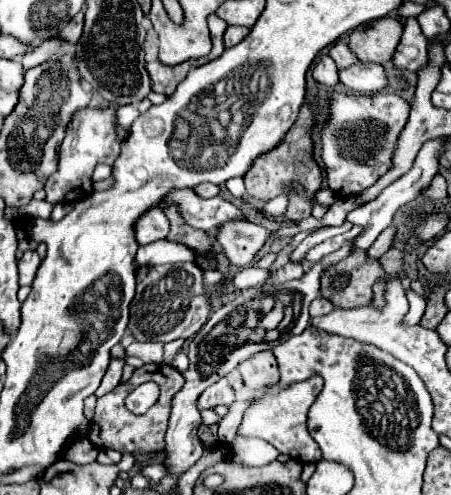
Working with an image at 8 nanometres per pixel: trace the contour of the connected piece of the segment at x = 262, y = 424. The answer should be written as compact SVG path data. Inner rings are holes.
M314 376L304 382L294 382L276 394L268 392L266 388L258 390L254 394L250 406L244 412L242 424L238 426L238 436L262 438L268 444L272 444L280 454L286 454L302 464L306 464L306 462L316 464L318 460L322 460L322 452L306 428L306 414L308 414L308 408L312 406L312 402L316 400L320 388L322 388L322 380L318 376Z

